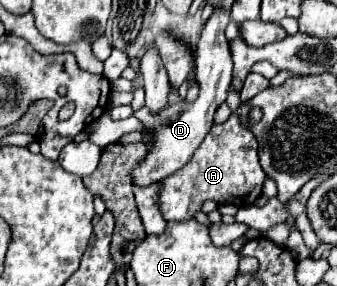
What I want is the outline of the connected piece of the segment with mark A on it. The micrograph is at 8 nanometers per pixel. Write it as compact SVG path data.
M230 115L224 125L214 125L192 159L176 173L164 177L158 185L158 207L166 221L188 221L206 199L216 203L236 203L236 207L252 205L260 193L266 173L258 163L258 141L254 133L240 123L238 115Z

